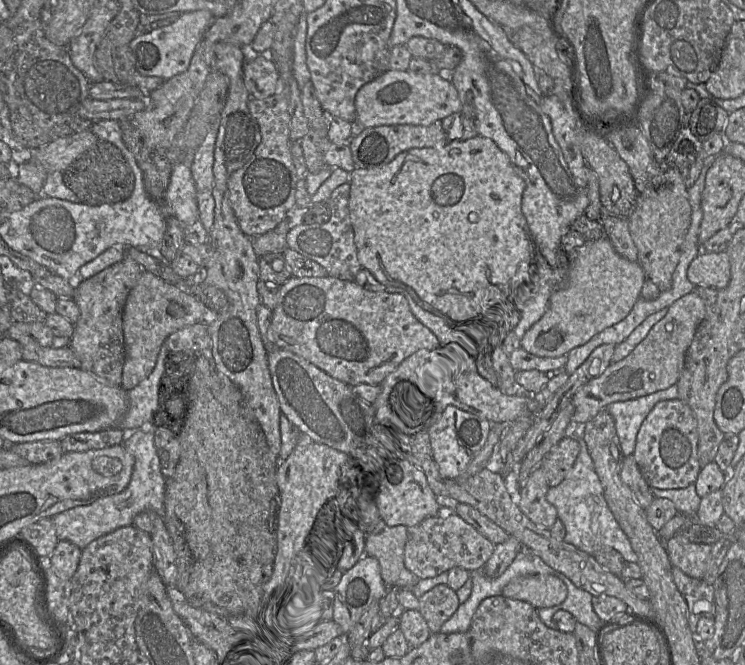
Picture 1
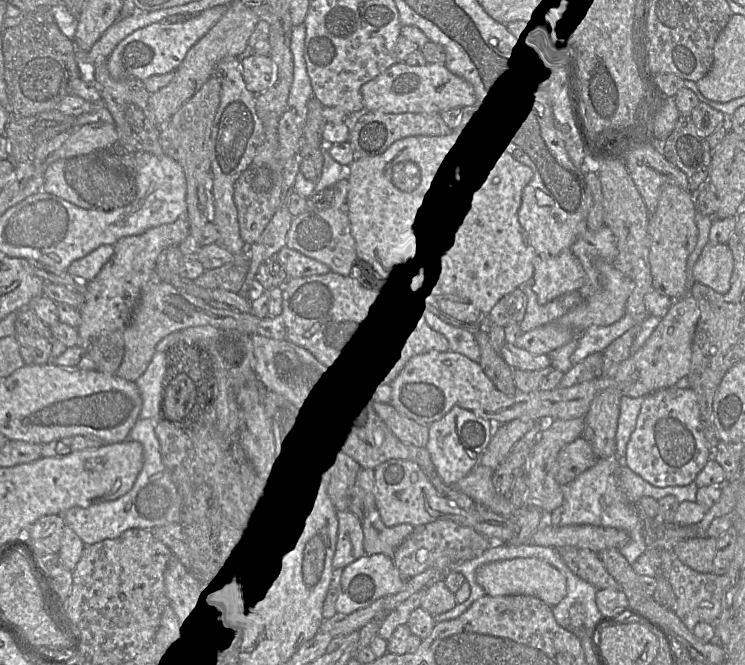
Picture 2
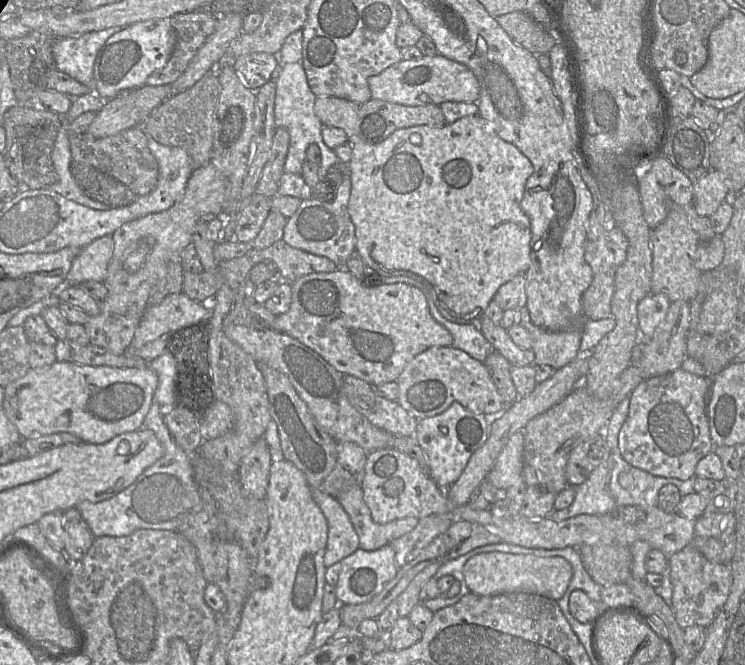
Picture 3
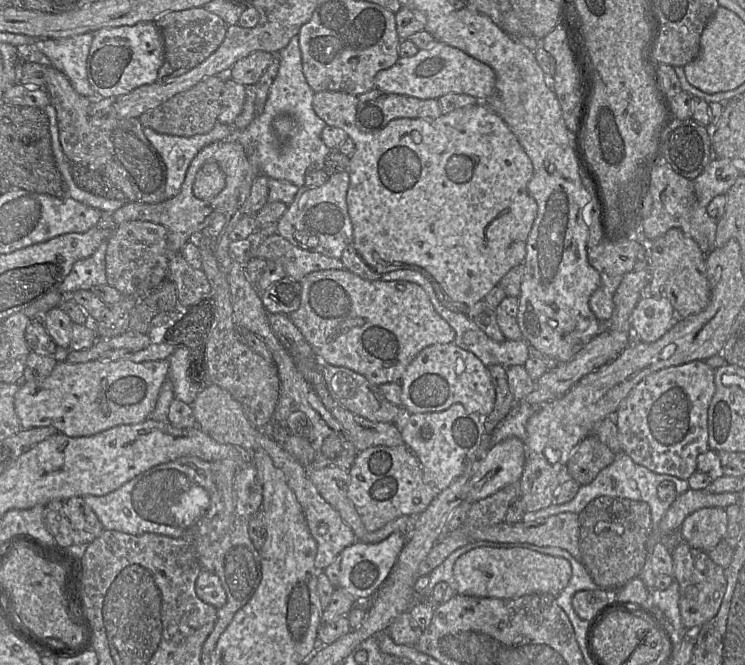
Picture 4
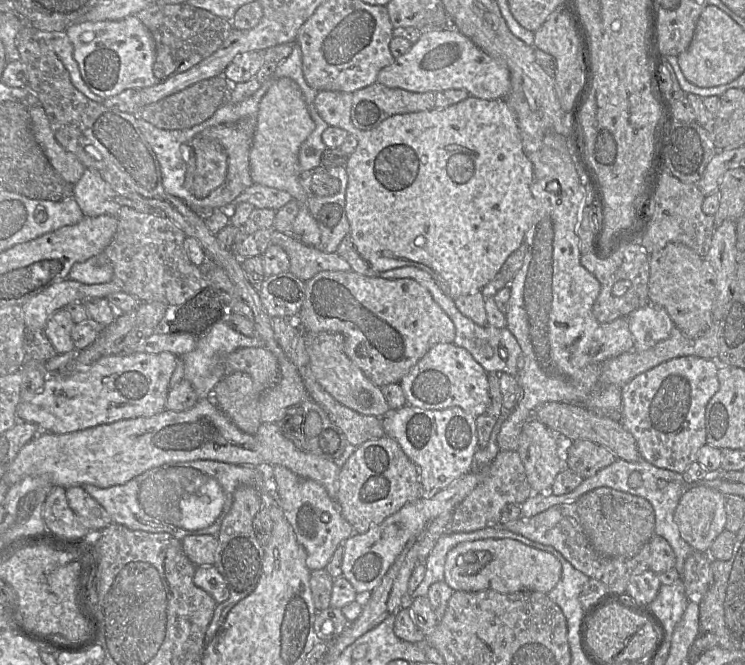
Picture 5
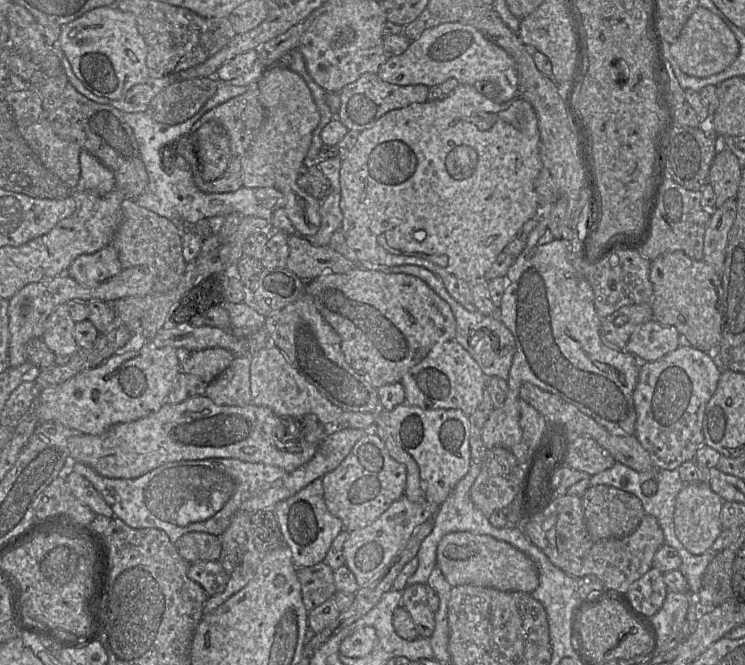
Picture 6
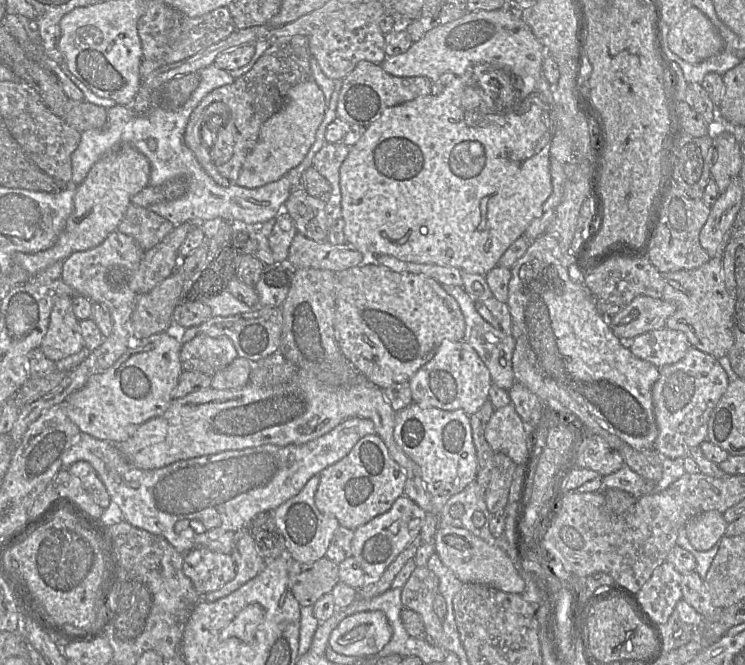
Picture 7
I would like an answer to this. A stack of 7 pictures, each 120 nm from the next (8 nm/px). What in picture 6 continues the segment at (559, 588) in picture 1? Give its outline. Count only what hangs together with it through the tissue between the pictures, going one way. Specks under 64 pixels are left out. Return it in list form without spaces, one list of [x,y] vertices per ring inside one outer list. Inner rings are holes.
[[[446,534],[437,547],[437,566],[452,587],[475,585],[505,592],[532,593],[539,585],[539,573],[533,561],[511,544],[489,535]]]

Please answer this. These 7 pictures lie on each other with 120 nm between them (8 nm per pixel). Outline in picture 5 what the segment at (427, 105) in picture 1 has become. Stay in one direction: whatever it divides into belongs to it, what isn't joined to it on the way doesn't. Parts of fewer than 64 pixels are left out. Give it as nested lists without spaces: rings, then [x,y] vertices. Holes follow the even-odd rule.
[[[429,28],[406,54],[380,70],[377,82],[416,93],[463,89],[471,96],[494,100],[503,99],[508,94],[510,72],[505,64],[491,57],[456,28]]]

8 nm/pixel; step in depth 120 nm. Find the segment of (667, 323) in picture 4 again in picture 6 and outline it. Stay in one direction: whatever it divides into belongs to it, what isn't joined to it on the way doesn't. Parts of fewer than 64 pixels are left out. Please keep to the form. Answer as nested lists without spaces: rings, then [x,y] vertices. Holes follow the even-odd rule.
[[[652,319],[636,329],[631,335],[625,351],[636,356],[640,362],[653,362],[674,351],[682,344],[682,335],[674,326],[664,326]]]

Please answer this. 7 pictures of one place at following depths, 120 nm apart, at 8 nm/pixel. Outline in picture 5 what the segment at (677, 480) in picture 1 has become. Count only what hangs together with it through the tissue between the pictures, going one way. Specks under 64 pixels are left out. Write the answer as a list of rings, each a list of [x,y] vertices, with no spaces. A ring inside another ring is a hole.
[[[696,356],[673,358],[635,376],[622,387],[621,423],[636,440],[641,459],[680,475],[697,460],[699,449],[706,444],[706,406],[719,389],[719,366],[716,360]]]

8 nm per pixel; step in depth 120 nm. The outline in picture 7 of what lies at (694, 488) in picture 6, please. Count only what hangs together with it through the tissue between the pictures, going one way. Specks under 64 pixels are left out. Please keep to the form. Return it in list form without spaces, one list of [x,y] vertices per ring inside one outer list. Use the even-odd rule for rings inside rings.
[[[710,510],[691,518],[685,524],[685,530],[690,544],[697,551],[707,551],[724,536],[727,524],[723,513]]]

